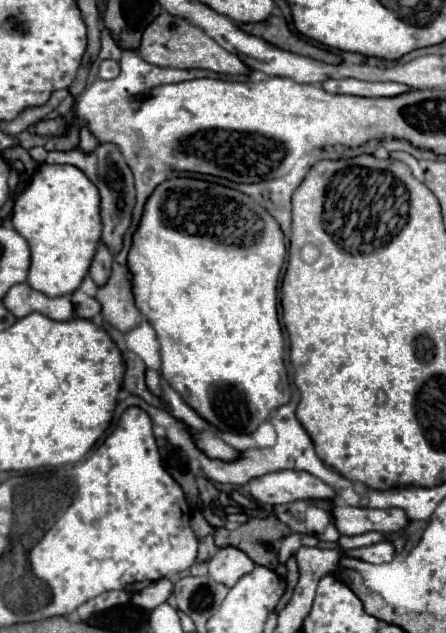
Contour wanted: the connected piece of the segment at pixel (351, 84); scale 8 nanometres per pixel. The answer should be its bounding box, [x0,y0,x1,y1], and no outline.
[322,78,410,96]

